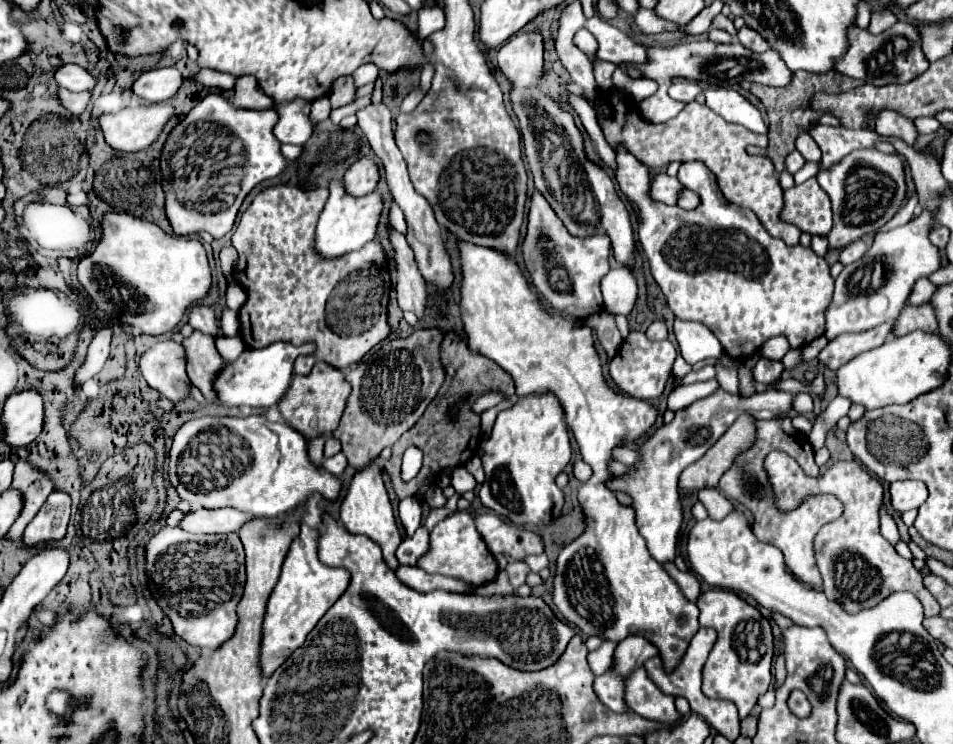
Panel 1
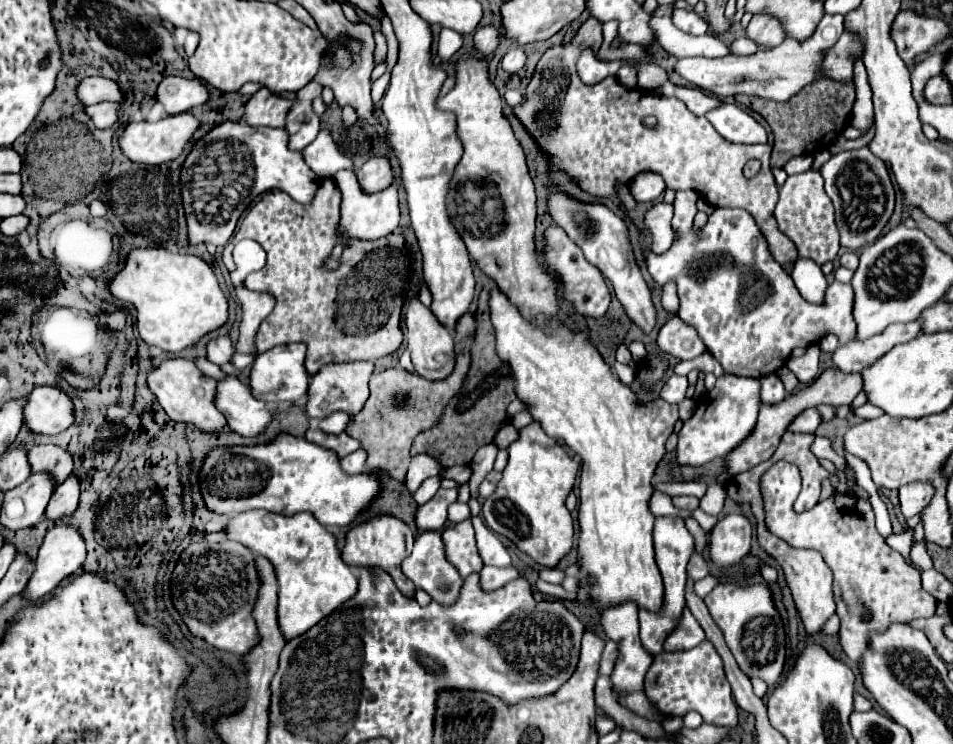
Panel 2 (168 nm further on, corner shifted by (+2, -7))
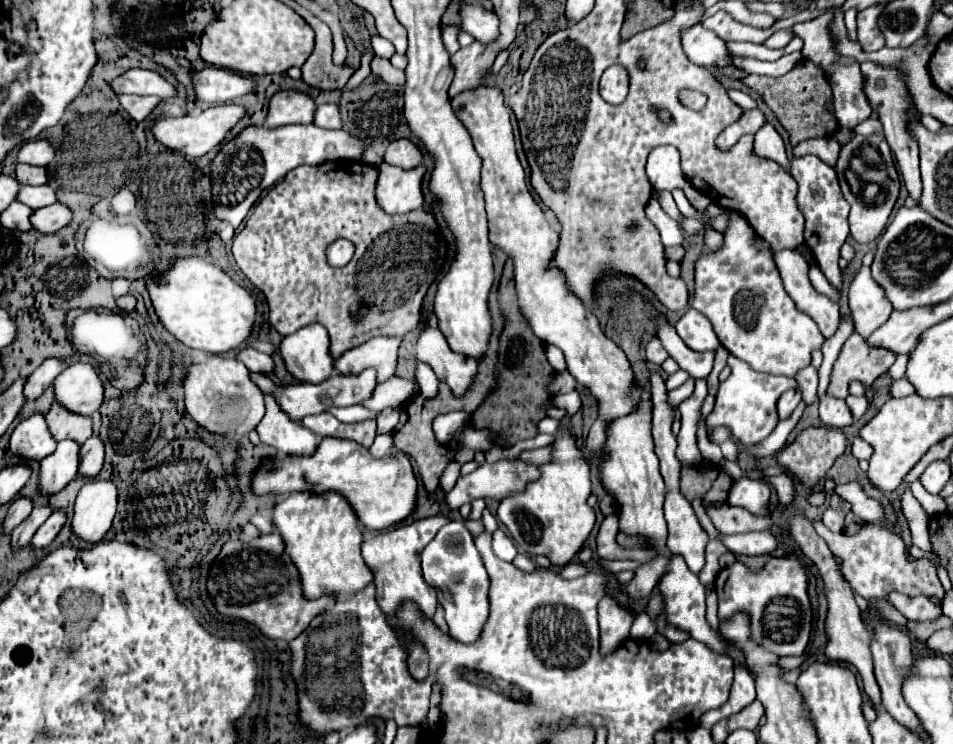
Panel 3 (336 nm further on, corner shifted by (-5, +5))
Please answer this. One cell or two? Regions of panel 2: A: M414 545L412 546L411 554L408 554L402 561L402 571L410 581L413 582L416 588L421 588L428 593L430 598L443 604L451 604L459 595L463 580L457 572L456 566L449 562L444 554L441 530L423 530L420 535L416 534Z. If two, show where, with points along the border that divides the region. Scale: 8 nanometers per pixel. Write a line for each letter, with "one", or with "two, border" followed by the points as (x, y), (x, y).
A: one

